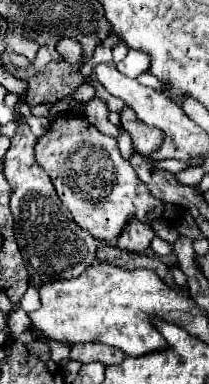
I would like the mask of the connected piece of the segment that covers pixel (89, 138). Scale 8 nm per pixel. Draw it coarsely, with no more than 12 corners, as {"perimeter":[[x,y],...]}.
{"perimeter":[[78,114],[38,138],[36,162],[74,222],[114,242],[130,218],[174,220],[116,138]]}

